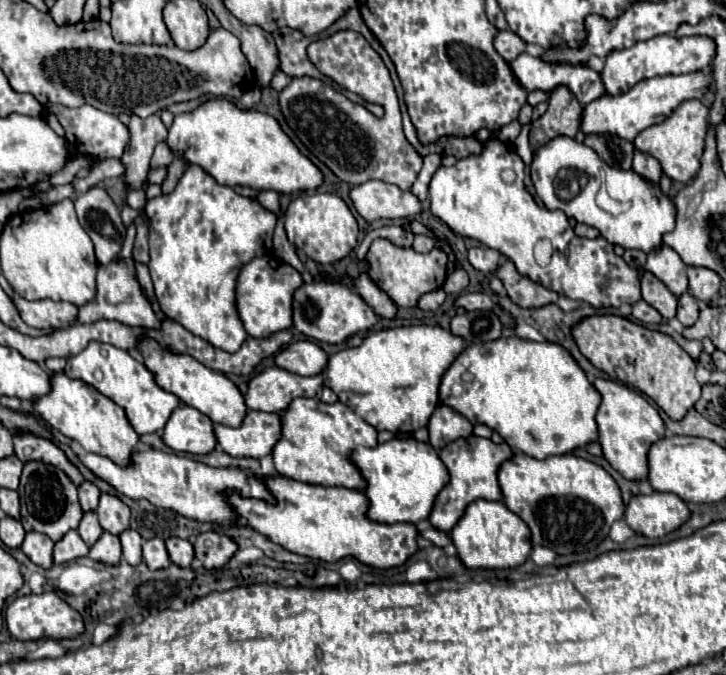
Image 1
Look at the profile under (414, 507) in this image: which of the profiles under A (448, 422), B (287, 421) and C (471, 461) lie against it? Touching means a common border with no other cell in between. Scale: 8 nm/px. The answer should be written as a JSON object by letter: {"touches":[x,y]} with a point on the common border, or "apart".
{"A":{"touches":[431,446]},"B":{"touches":[355,466]},"C":{"touches":[443,486]}}

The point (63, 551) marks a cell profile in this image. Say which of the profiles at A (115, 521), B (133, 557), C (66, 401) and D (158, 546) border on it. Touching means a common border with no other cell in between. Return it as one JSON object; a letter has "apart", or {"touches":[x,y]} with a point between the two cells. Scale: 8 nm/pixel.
{"A":"apart","B":"apart","C":"apart","D":"apart"}

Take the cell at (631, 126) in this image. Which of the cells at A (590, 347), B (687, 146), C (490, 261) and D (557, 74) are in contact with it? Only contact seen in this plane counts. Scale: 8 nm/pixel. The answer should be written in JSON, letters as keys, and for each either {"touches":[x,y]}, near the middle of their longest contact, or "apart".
{"A":"apart","B":{"touches":[667,116]},"C":"apart","D":{"touches":[594,99]}}

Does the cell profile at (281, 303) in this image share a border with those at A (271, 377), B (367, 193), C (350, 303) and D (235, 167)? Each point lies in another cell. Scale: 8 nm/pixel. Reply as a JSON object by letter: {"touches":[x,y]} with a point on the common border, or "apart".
{"A":"apart","B":"apart","C":{"touches":[290,302]},"D":"apart"}

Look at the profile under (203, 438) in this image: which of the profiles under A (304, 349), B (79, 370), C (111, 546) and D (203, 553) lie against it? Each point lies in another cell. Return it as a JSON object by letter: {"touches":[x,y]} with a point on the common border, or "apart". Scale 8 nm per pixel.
{"A":"apart","B":{"touches":[169,416]},"C":"apart","D":"apart"}

